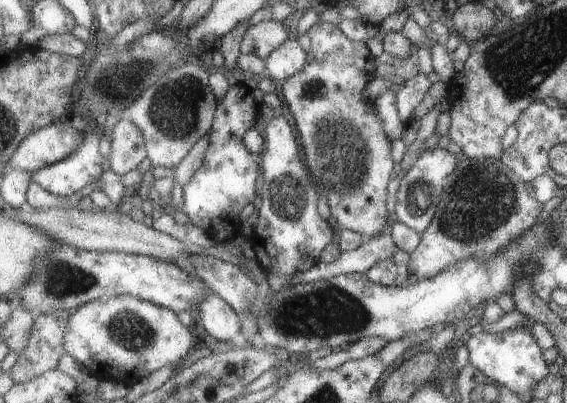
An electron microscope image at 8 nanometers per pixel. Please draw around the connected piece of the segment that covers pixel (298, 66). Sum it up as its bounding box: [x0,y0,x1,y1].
[263,29,309,81]

